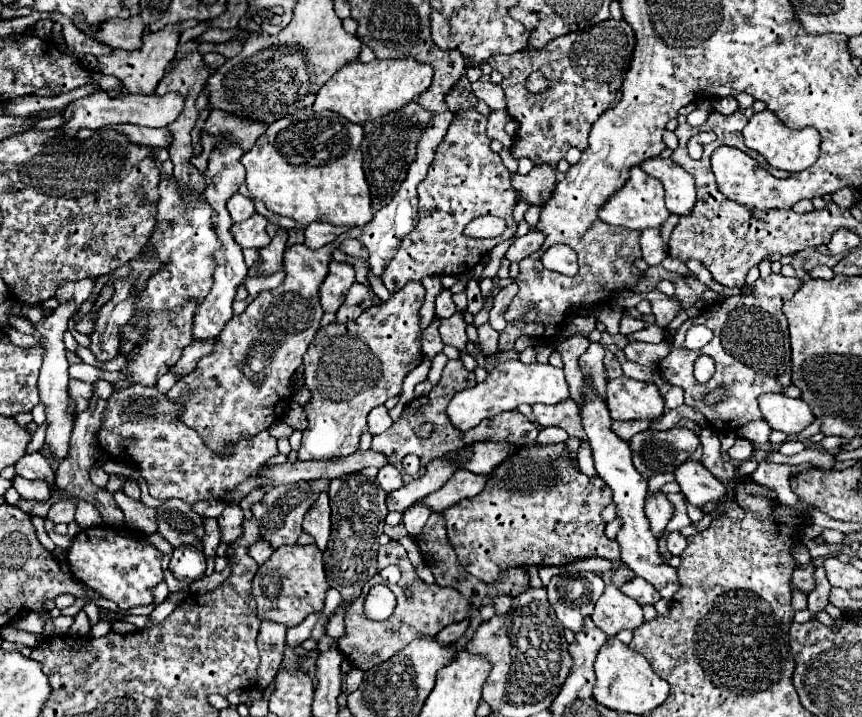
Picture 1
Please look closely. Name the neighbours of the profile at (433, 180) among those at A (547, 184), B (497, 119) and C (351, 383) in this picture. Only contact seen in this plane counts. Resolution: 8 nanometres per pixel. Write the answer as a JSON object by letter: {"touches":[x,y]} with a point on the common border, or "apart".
{"A":{"touches":[514,187]},"B":{"touches":[486,129]},"C":{"touches":[406,283]}}

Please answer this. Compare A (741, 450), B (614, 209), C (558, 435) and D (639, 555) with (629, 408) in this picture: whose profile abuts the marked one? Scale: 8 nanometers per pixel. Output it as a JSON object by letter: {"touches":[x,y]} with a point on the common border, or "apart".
{"A":"apart","B":"apart","C":"apart","D":{"touches":[608,409]}}

